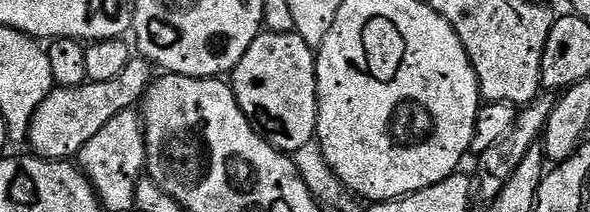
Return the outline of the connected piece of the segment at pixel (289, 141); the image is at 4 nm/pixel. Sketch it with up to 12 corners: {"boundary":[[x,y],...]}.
{"boundary":[[263,31],[231,74],[257,134],[286,155],[317,136],[317,58]]}

